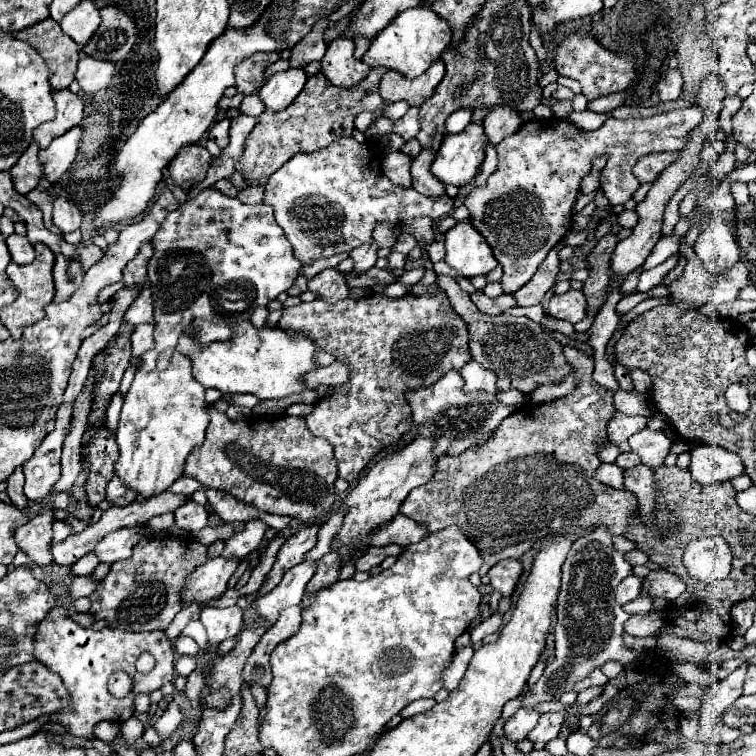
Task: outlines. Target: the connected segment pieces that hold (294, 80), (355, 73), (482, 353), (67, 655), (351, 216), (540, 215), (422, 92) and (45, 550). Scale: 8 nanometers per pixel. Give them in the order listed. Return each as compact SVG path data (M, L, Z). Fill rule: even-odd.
M287 69L281 73L273 73L267 83L261 87L261 99L271 111L281 111L301 93L307 83L305 69Z
M347 37L335 39L327 47L325 57L321 59L323 63L321 71L333 85L349 89L367 77L369 67L363 61L355 59L353 51L355 51L355 41Z
M439 275L437 285L447 293L453 309L469 323L471 355L485 369L497 373L497 391L519 389L523 393L531 393L541 385L559 383L563 377L573 373L573 367L567 363L563 355L563 345L555 341L539 323L527 317L503 315L503 319L499 319L499 317L479 313L479 309L471 301L471 295L459 287L455 277Z
M55 607L39 623L35 633L33 657L43 665L47 665L53 673L57 673L63 679L63 685L67 685L67 691L71 693L71 705L55 713L51 717L51 723L63 725L75 737L95 739L93 727L99 721L111 721L111 723L127 721L135 711L133 707L135 695L139 693L151 695L153 691L161 689L165 683L171 683L175 679L175 649L173 643L167 639L165 631L129 633L109 627L93 631L93 629L83 629L79 623L71 621L65 615L65 611L67 611L65 607ZM143 651L149 651L157 659L157 665L149 675L137 673L135 669L135 661ZM119 669L127 671L135 681L133 691L125 699L111 697L111 693L107 691L107 679L111 677L111 673Z
M347 137L343 141L335 141L325 149L319 149L315 153L297 153L291 157L279 171L275 171L267 181L267 193L263 197L263 203L271 205L275 209L275 219L281 225L281 229L287 233L287 239L293 245L295 257L301 261L301 265L309 265L315 259L323 259L335 253L351 251L357 245L373 243L373 229L379 221L409 221L415 217L429 217L429 219L441 219L451 213L453 201L447 195L431 197L421 195L417 191L409 191L407 187L391 183L381 173L379 157L373 157L375 148L371 141L359 143L353 137Z
M693 105L689 109L675 109L675 111L663 111L645 119L607 119L599 129L595 131L583 131L575 127L571 121L561 119L535 119L521 125L517 133L503 139L497 145L499 153L499 169L487 179L485 187L473 189L473 193L467 195L465 205L469 207L469 217L473 225L479 229L479 233L487 239L487 243L493 249L495 259L503 267L501 285L505 293L515 293L521 289L537 271L537 267L543 263L547 253L567 235L567 227L563 223L573 223L571 213L575 205L575 197L579 193L581 179L589 173L591 161L599 155L605 155L607 162L600 174L603 175L603 191L607 193L607 199L611 205L625 203L631 199L631 195L639 189L639 181L631 175L633 165L639 157L649 153L661 153L661 151L679 151L685 145L685 135L697 127L703 119L703 111Z
M443 61L433 63L423 75L415 79L407 79L401 73L387 71L381 79L379 93L387 103L407 101L411 107L421 107L423 101L427 101L427 97L435 93L435 85L439 85L443 75L445 75Z
M45 509L37 513L27 525L15 531L15 541L19 549L39 567L51 565L51 525L53 511Z

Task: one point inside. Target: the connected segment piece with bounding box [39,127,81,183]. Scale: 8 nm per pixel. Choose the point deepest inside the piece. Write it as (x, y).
(56, 159)

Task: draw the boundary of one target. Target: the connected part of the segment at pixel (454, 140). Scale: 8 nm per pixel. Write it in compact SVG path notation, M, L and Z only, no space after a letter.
M469 123L461 133L455 133L455 135L445 135L443 143L441 143L441 149L431 165L431 173L445 185L457 185L457 187L463 187L467 185L469 181L475 179L483 159L485 159L485 145L489 143L485 131L483 131L483 125L477 125L477 123Z

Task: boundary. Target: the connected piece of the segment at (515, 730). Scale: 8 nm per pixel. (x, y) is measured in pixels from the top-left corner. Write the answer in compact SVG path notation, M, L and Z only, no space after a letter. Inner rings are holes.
M521 707L513 717L507 719L503 731L505 731L505 737L513 743L517 741L523 741L527 739L529 731L537 725L537 719L539 719L539 713L535 713L533 709L527 709L527 707Z

